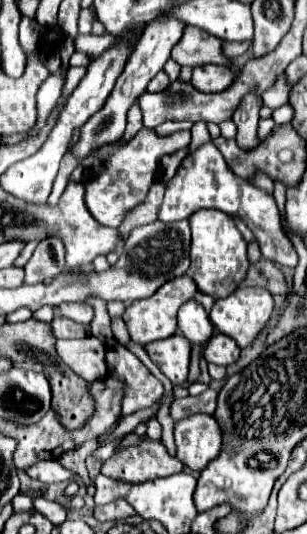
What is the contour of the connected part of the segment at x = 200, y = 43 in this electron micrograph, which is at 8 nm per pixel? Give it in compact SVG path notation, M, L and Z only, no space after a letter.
M187 26L183 40L173 48L171 58L179 66L189 66L189 68L203 66L203 64L221 64L231 68L231 72L239 76L239 68L223 54L221 40L195 26Z

